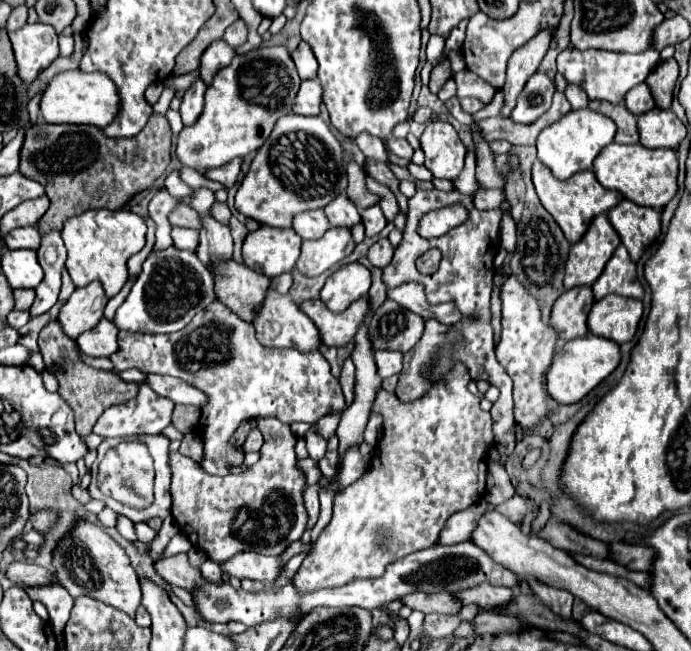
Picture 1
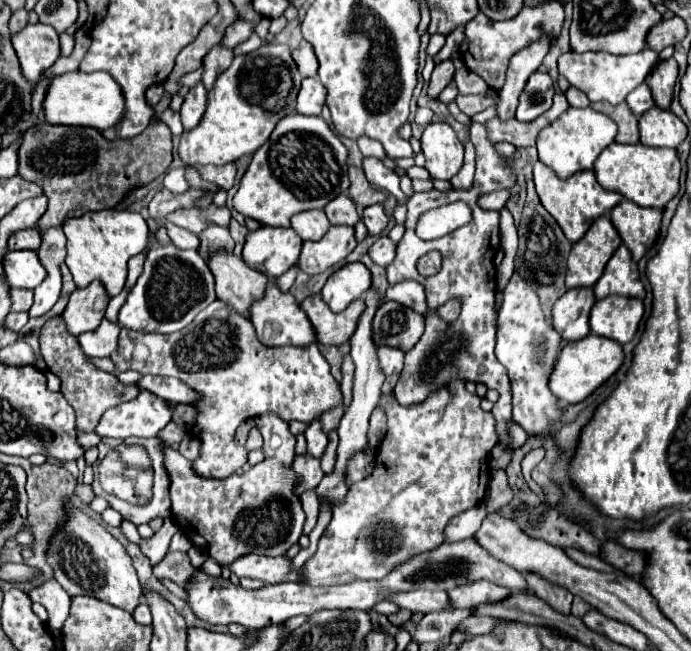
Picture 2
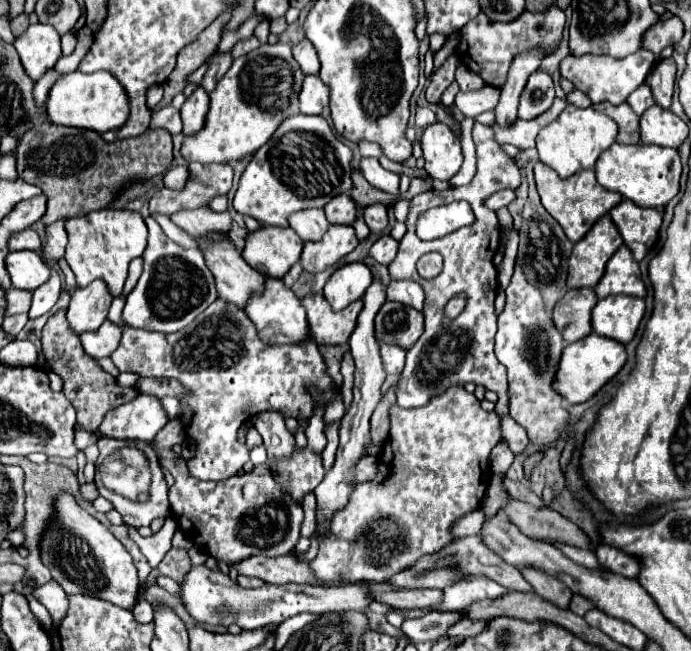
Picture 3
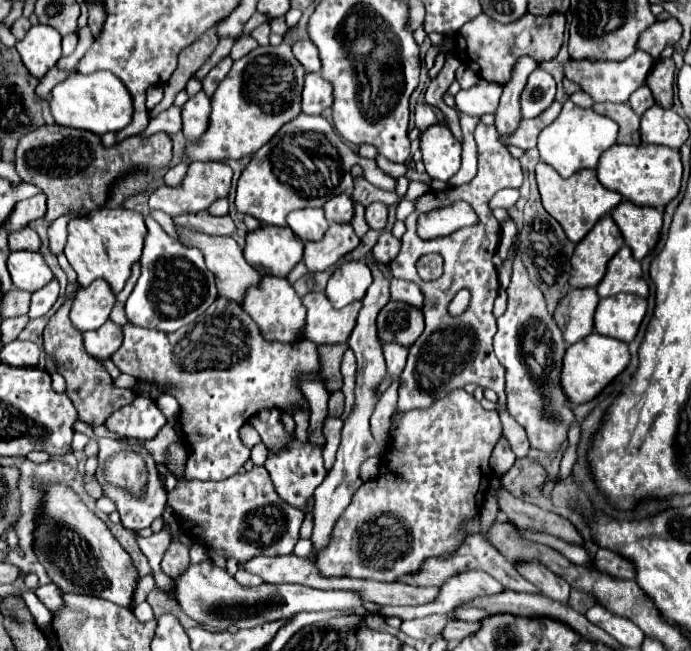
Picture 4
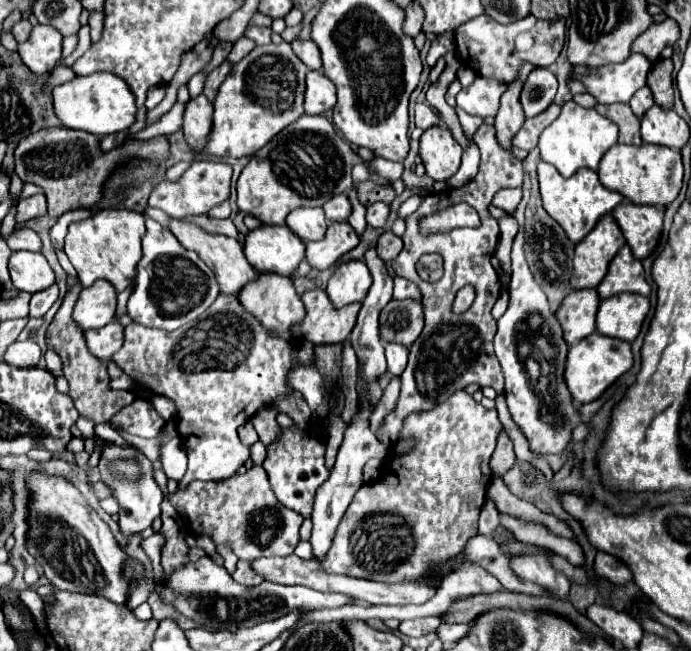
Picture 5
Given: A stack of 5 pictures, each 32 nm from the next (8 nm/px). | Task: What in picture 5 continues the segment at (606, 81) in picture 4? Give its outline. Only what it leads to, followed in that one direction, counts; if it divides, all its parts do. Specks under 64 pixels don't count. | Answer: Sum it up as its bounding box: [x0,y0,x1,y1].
[570,54,650,104]

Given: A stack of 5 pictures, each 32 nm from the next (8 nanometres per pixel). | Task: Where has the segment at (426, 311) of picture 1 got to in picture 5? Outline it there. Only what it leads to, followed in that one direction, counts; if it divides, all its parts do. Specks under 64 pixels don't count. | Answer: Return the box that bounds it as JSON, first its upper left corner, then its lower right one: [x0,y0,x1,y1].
[394,276,422,300]

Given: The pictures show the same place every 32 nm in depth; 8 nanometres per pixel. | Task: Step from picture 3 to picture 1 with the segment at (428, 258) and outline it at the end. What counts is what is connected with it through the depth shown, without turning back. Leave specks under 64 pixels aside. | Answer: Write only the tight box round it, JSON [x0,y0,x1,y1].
[416,250,440,274]

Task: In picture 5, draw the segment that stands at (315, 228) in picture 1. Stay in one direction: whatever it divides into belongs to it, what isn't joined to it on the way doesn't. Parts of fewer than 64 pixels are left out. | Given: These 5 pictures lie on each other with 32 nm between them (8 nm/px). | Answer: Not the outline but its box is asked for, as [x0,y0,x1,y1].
[286,208,328,242]

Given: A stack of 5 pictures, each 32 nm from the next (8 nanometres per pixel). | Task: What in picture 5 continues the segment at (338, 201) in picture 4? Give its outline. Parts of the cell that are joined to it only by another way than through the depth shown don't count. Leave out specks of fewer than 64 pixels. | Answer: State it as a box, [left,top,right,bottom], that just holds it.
[322,194,352,222]

